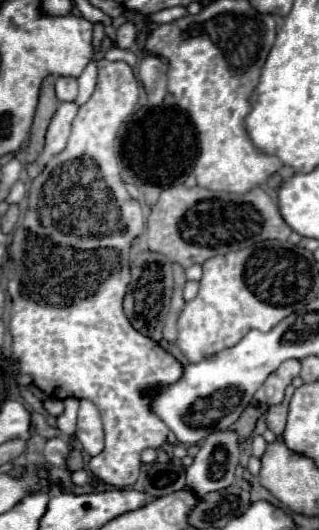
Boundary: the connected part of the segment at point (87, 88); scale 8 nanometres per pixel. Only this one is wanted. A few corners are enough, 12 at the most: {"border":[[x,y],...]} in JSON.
{"border":[[96,60],[78,78],[80,90],[74,100],[82,106],[96,86]]}

